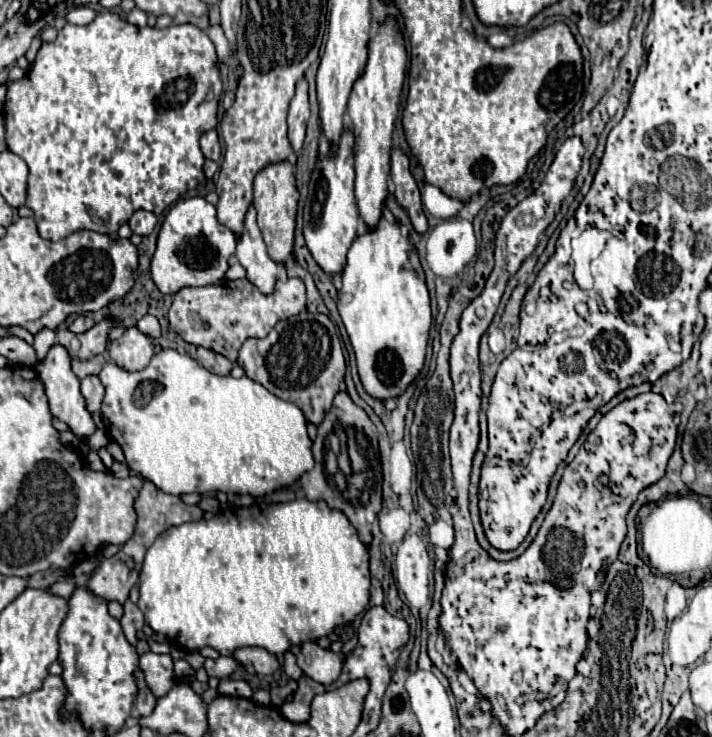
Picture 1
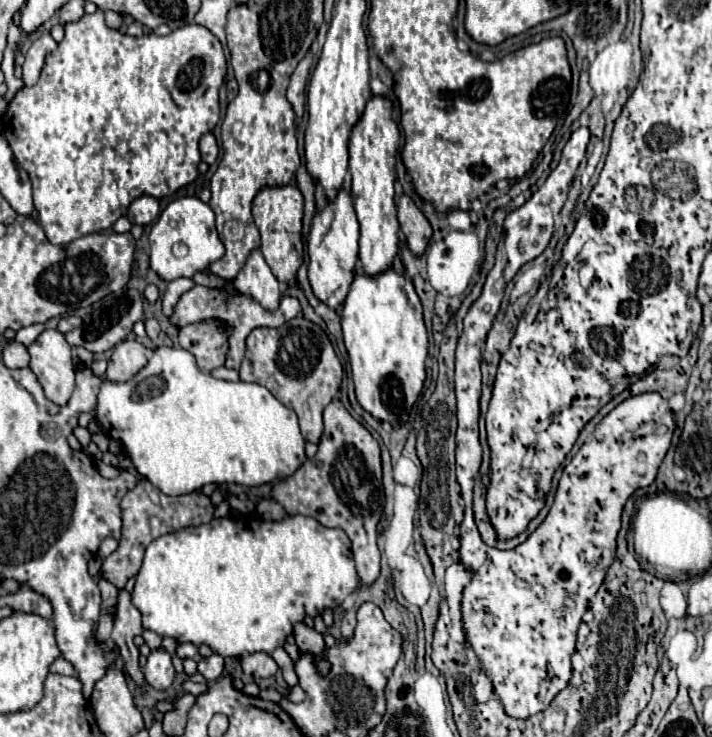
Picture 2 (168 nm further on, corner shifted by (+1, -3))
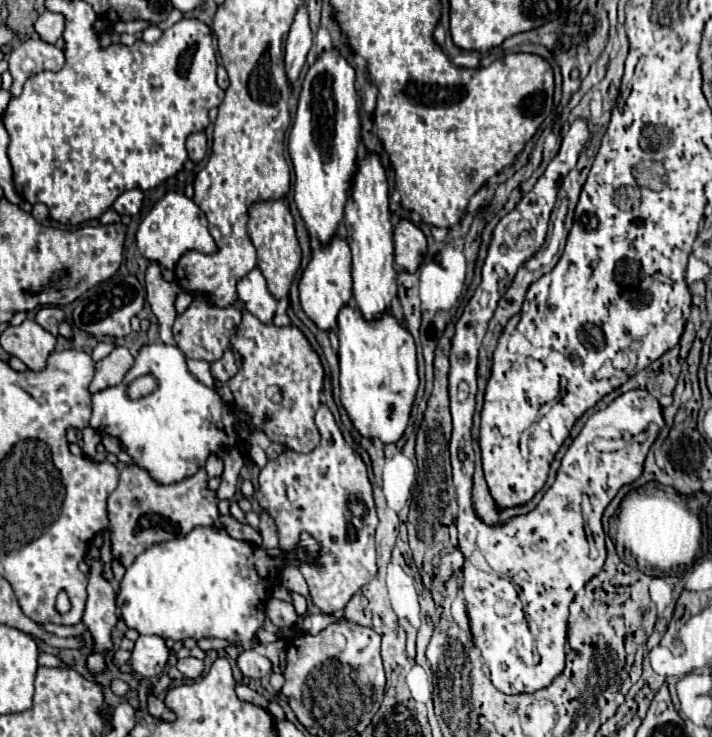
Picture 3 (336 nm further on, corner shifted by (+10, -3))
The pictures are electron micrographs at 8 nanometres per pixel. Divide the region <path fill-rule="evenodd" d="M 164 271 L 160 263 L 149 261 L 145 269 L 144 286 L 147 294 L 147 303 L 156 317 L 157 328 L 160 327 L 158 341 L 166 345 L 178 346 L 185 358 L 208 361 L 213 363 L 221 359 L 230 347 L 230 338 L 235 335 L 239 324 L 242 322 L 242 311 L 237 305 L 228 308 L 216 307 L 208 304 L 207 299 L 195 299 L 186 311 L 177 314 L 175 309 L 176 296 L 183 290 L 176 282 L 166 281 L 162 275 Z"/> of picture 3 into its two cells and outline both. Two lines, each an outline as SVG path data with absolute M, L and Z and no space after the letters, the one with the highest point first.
M149 261L145 269L144 286L147 294L147 303L156 317L157 328L160 327L158 341L166 345L177 346L172 333L172 326L176 319L176 296L183 290L176 282L166 281L162 275L164 271L160 263Z
M193 298L186 311L176 315L172 333L175 343L185 358L208 361L212 364L217 359L221 359L229 349L230 338L235 335L241 322L242 311L237 305L221 308L208 304L207 299Z

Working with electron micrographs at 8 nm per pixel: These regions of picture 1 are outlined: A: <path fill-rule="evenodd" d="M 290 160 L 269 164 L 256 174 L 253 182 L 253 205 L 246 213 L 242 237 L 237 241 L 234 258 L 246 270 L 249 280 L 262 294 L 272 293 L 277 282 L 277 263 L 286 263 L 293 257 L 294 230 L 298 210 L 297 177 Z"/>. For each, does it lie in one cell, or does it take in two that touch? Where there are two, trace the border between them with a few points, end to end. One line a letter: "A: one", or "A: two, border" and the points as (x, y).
A: two, border (253, 205), (252, 207), (256, 213), (256, 223), (266, 246), (266, 252), (276, 263)

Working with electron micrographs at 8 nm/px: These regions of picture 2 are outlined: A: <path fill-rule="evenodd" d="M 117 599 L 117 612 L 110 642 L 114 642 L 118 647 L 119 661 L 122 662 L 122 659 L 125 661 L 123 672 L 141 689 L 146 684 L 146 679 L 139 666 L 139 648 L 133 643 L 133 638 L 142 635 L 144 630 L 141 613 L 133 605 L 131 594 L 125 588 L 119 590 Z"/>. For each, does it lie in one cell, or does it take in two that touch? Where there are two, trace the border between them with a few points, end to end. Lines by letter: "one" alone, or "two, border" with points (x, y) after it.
A: one

